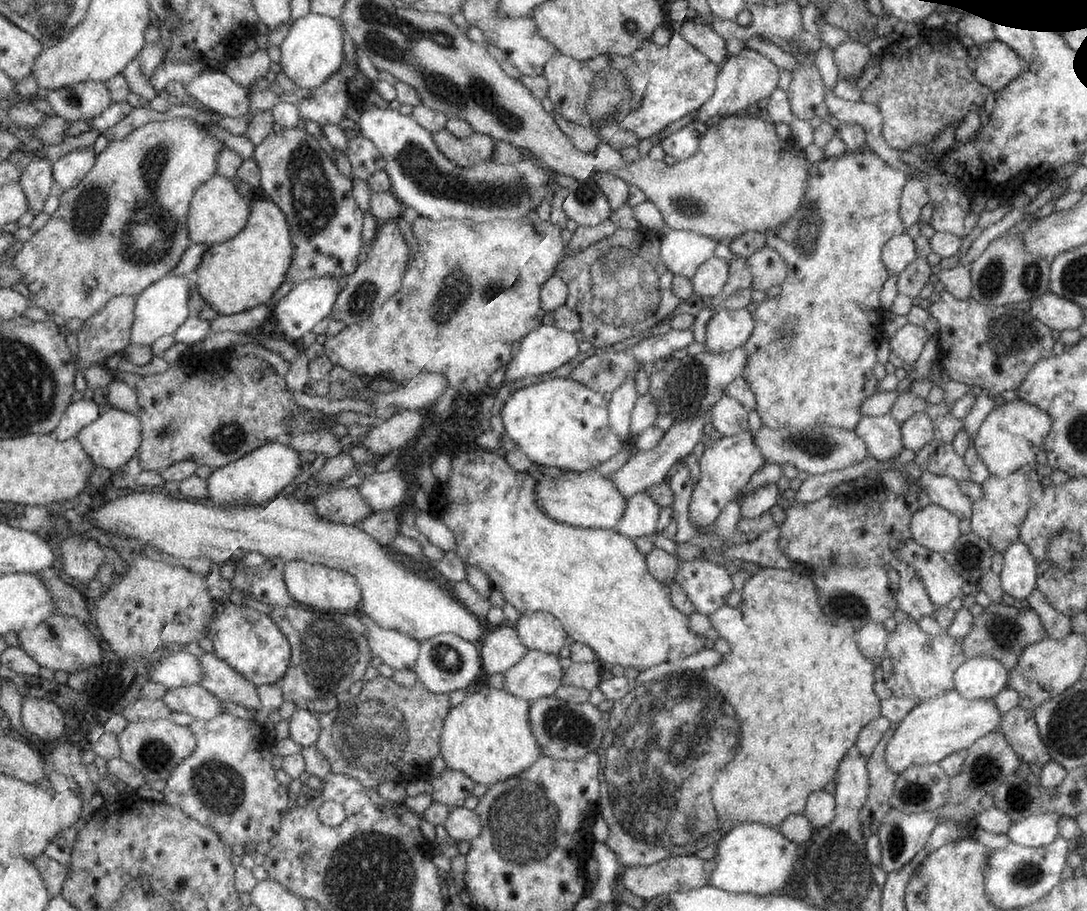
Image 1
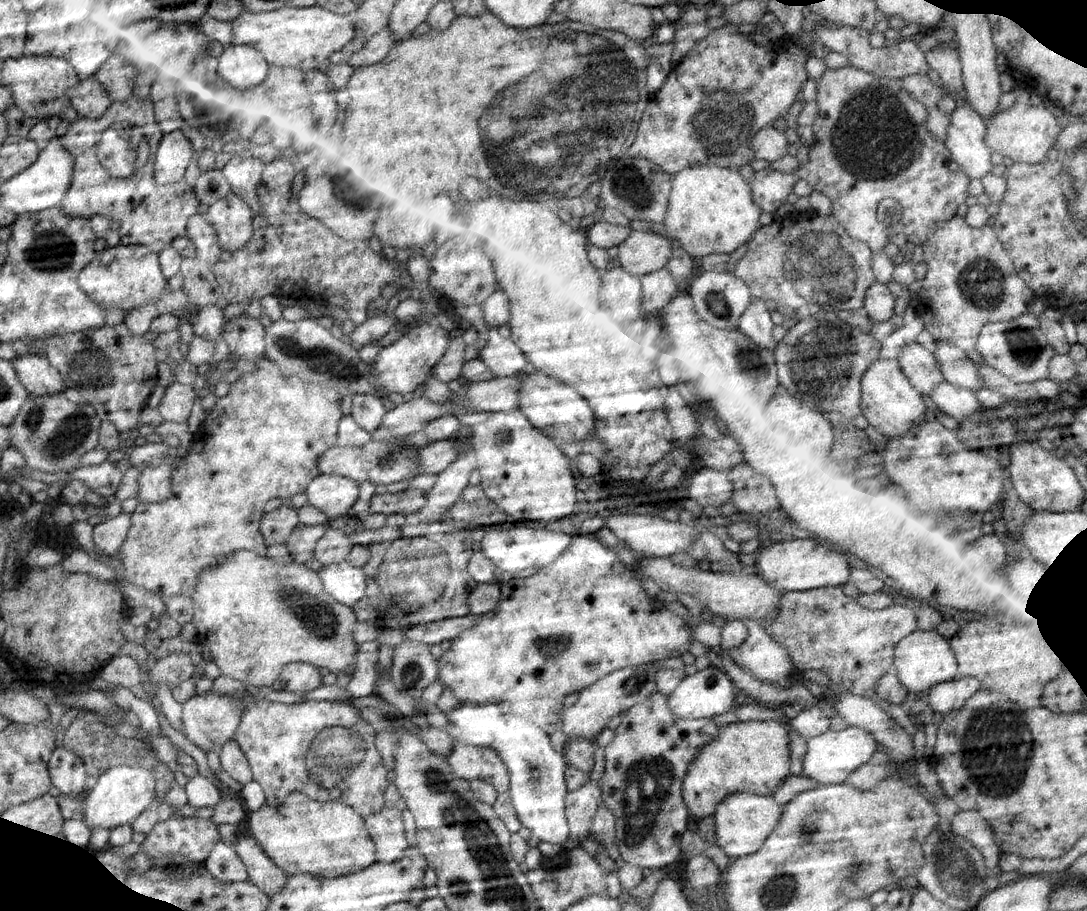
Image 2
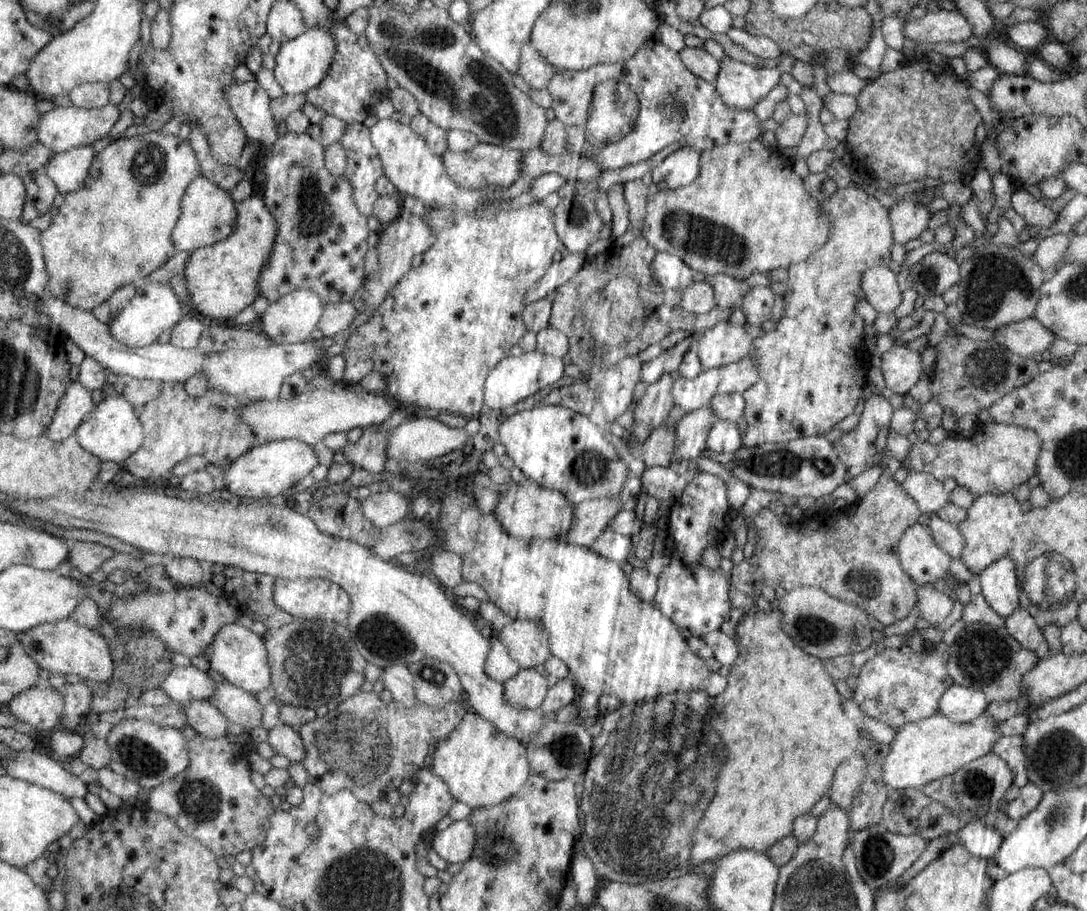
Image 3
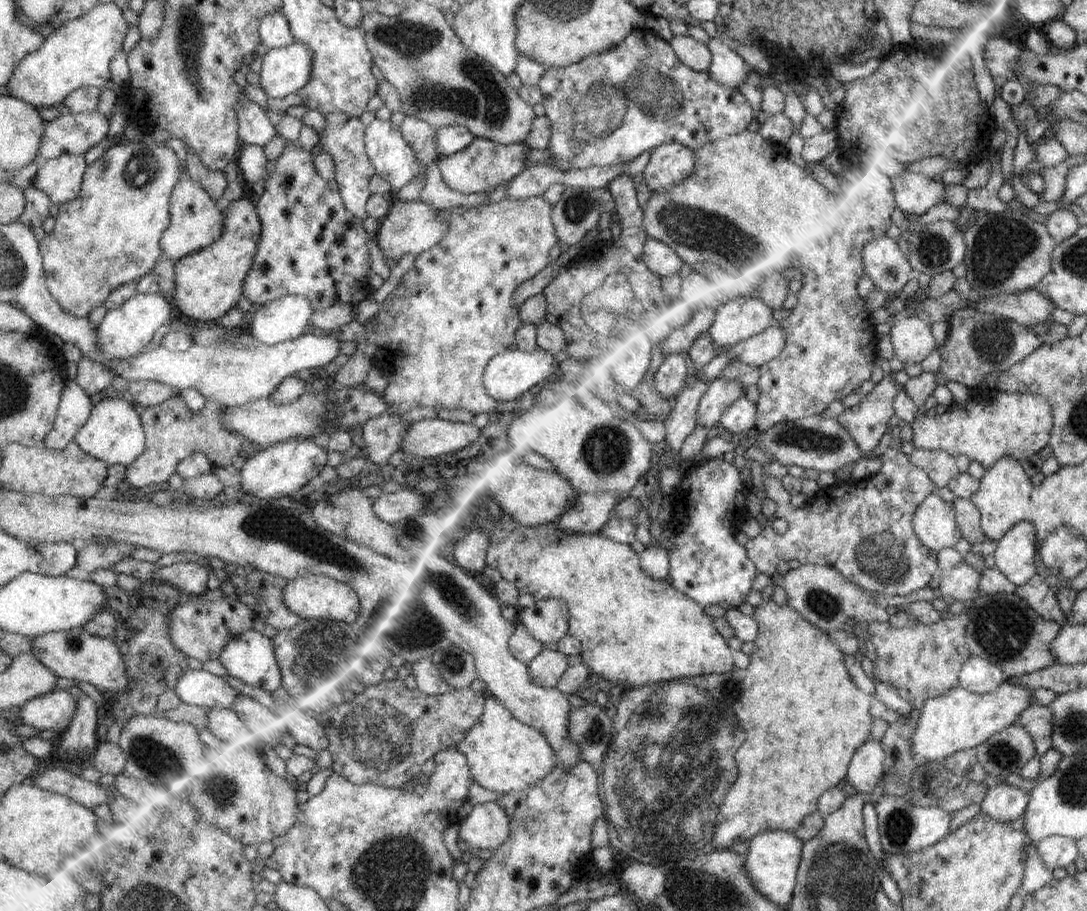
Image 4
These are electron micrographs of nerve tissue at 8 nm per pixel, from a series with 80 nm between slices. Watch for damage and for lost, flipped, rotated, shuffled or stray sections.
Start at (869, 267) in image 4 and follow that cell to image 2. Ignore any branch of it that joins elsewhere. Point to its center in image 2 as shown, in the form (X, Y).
(154, 483)

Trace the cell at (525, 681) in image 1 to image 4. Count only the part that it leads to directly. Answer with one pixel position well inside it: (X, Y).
(548, 669)

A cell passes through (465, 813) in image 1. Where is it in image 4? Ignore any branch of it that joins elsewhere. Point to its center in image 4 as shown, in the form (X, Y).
(488, 826)

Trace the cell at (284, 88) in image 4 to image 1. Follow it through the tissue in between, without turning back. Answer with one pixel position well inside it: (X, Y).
(313, 52)

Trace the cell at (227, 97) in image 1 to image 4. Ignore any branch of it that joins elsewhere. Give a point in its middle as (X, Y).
(255, 129)

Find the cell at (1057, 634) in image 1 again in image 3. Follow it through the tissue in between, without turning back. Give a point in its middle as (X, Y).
(1018, 623)

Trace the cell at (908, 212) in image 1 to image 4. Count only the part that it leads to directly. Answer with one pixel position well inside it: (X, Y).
(914, 193)

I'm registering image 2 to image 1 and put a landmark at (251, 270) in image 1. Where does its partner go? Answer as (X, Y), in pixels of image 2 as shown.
(727, 754)

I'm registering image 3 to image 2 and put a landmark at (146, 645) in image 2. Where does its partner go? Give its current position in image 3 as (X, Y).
(831, 136)

